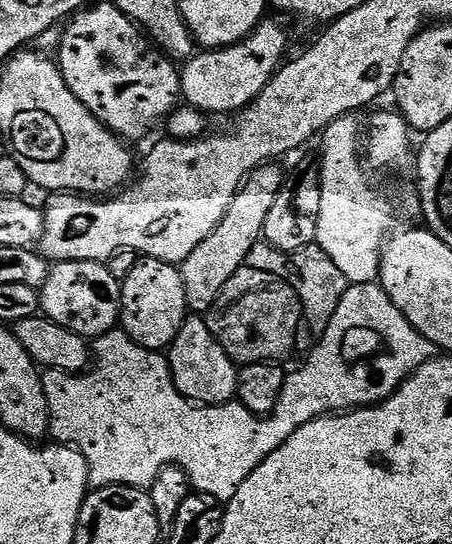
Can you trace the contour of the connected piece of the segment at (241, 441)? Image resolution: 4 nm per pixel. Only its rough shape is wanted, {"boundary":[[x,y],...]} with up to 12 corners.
{"boundary":[[347,285],[269,416],[189,402],[121,328],[43,373],[91,487],[179,466],[225,504],[296,428],[378,405],[436,350]]}

